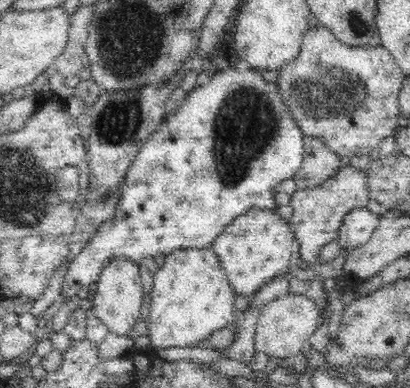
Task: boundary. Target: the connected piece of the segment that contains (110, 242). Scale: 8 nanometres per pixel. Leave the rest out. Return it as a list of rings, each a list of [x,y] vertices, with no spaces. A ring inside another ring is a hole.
[[[225,68],[223,72],[215,74],[211,78],[209,84],[195,88],[185,98],[181,105],[174,107],[172,114],[167,114],[164,119],[156,126],[155,130],[149,135],[149,138],[142,144],[135,162],[131,164],[131,168],[127,170],[124,183],[121,187],[120,201],[114,212],[113,220],[104,220],[103,224],[97,229],[97,232],[91,237],[91,240],[85,245],[85,248],[70,262],[67,274],[65,275],[60,295],[63,300],[63,305],[67,305],[67,300],[81,298],[84,291],[89,288],[90,284],[96,283],[99,280],[100,272],[106,265],[108,260],[116,256],[125,256],[127,259],[139,264],[143,258],[148,256],[157,256],[163,254],[165,257],[178,248],[207,248],[211,247],[213,241],[219,236],[219,233],[224,231],[224,228],[236,217],[241,216],[244,212],[250,210],[251,207],[259,209],[275,209],[277,204],[273,199],[274,188],[281,184],[287,178],[293,178],[293,175],[303,164],[303,154],[305,146],[303,142],[304,134],[301,127],[293,120],[293,117],[288,113],[288,108],[283,104],[283,99],[279,95],[279,91],[275,90],[273,84],[265,82],[259,74],[255,74],[253,70],[245,70],[239,72],[235,68]]]

